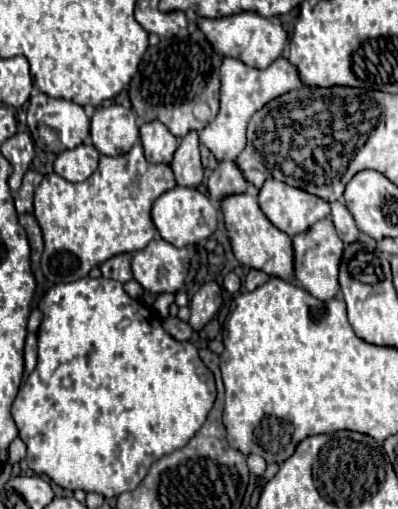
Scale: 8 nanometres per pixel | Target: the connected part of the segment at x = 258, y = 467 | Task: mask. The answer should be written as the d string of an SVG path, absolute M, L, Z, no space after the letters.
M249 455L247 457L247 463L249 463L249 471L257 477L261 477L265 473L265 459L263 457L257 457L257 455Z

